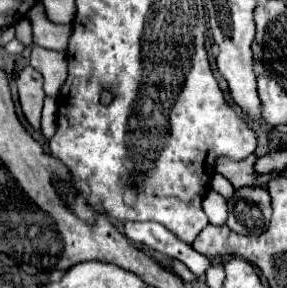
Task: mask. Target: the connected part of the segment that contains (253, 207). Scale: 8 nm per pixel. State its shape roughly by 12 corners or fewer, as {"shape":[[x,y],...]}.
{"shape":[[242,186],[228,198],[226,224],[238,234],[262,234],[270,196]]}

